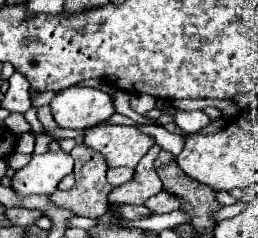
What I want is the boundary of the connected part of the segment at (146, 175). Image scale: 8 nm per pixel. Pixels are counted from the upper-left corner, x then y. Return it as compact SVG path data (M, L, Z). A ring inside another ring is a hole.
M153 145L151 151L139 161L139 167L135 169L135 175L131 181L127 181L121 187L115 187L115 191L109 193L109 203L135 203L143 205L151 195L157 195L163 191L163 183L159 175L155 173L155 159L159 157L161 147Z

